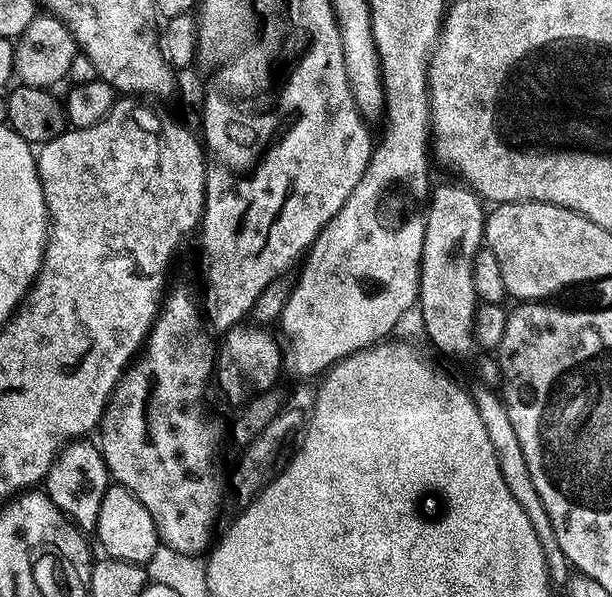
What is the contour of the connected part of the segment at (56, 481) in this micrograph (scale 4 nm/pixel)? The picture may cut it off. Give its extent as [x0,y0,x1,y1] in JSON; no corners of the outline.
[42,438,110,530]

